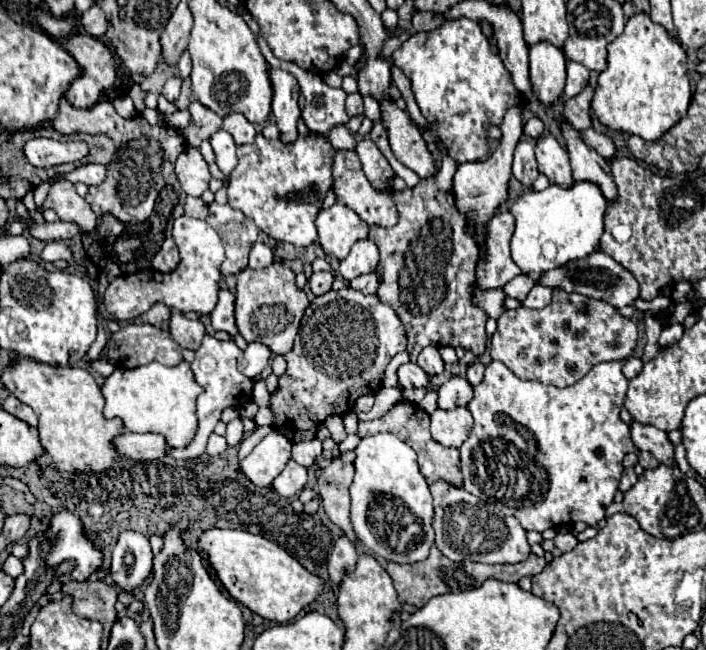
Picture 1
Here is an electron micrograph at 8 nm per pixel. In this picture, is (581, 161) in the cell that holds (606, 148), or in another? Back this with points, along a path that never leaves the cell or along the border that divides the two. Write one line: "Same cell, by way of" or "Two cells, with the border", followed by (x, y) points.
Two cells, with the border (581, 131), (582, 140), (590, 148), (596, 150), (600, 156), (609, 160)

